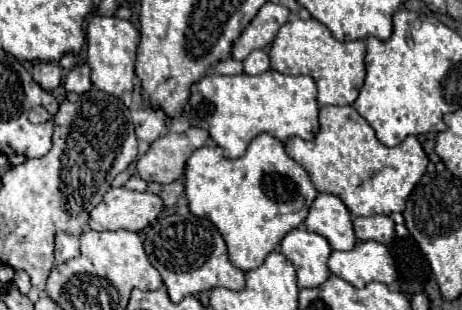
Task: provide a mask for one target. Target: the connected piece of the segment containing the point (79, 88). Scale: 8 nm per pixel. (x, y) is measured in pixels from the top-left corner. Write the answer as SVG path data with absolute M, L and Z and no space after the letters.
M75 65L67 75L65 75L65 81L63 81L63 87L65 91L71 91L71 93L87 93L91 89L91 69L89 65Z

